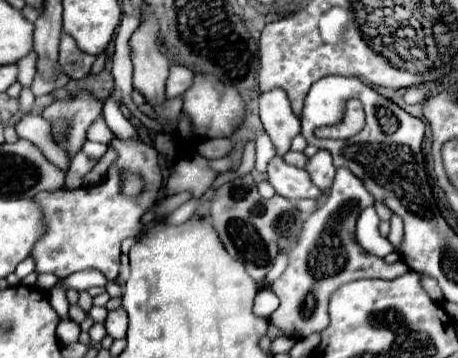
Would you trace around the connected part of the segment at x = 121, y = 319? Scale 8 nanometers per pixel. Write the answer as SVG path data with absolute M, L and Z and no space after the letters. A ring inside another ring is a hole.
M123 308L111 310L107 314L105 328L107 328L107 334L111 338L125 338L125 332L127 332L127 312Z

